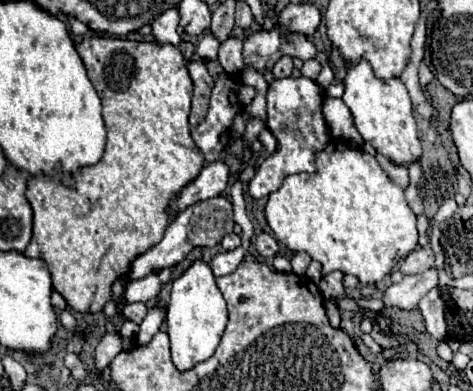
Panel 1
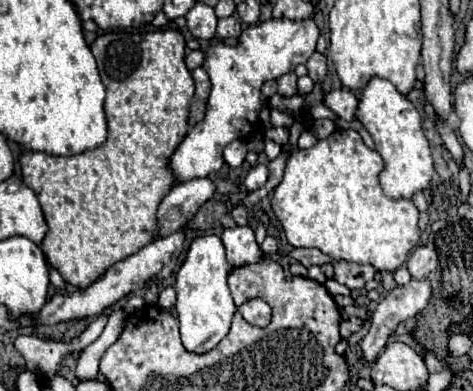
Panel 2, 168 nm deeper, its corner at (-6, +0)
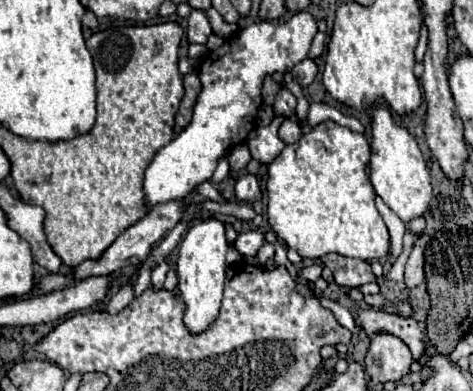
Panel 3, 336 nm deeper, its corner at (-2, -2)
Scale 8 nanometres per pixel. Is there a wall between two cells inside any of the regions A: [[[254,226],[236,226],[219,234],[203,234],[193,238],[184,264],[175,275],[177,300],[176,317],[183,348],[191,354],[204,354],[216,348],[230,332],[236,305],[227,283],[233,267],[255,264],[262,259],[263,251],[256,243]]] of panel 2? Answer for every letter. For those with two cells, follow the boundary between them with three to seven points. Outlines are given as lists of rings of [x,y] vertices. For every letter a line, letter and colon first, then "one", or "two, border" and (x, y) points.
A: two, border (219, 233), (225, 258), (232, 267)

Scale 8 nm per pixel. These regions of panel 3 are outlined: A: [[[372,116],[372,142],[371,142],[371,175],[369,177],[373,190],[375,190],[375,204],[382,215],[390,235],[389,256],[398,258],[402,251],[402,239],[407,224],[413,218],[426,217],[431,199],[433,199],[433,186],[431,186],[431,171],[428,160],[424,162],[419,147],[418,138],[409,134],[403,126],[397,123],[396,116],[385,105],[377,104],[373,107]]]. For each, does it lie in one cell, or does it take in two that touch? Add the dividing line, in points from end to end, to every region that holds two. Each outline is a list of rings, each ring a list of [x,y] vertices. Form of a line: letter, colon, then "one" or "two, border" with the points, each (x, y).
A: two, border (375, 194), (390, 209), (406, 225)

